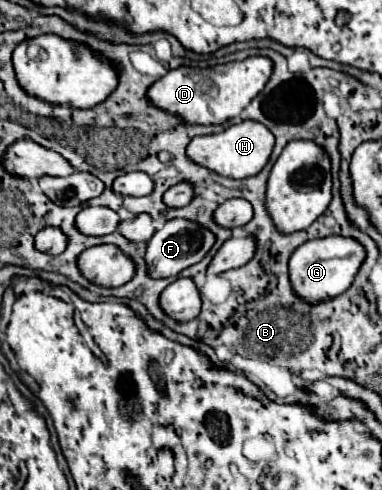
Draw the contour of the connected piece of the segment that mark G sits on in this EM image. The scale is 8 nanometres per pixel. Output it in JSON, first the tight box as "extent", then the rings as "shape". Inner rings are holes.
{"extent":[288,236,364,306],"shape":[[[328,236],[322,240],[304,242],[302,246],[298,246],[298,250],[294,250],[288,262],[292,290],[294,294],[298,294],[298,298],[310,302],[312,306],[314,302],[326,302],[350,288],[362,262],[364,262],[364,248],[352,238]]]}

